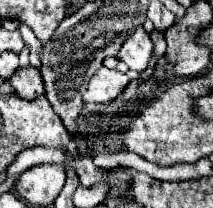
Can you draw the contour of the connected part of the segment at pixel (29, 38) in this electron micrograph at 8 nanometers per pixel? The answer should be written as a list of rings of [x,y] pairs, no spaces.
[[[21,23],[19,31],[25,44],[30,48],[30,65],[39,68],[41,66],[40,55],[43,48],[42,43],[36,38],[33,31],[27,25]]]

